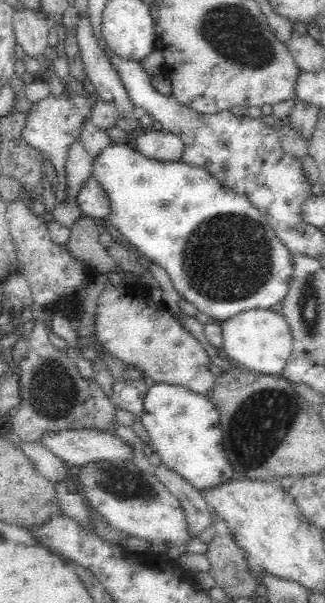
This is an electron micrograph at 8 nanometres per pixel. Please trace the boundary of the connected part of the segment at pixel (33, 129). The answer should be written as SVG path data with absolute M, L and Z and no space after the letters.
M90 87L86 96L79 96L73 91L73 95L69 98L67 94L60 97L49 96L39 102L32 103L31 110L27 114L27 123L25 124L22 136L25 143L31 147L36 147L39 151L46 154L46 159L51 161L56 169L59 180L58 191L61 194L65 189L65 159L71 147L71 143L75 139L79 139L81 131L81 123L90 117L95 102L99 101L98 94Z

